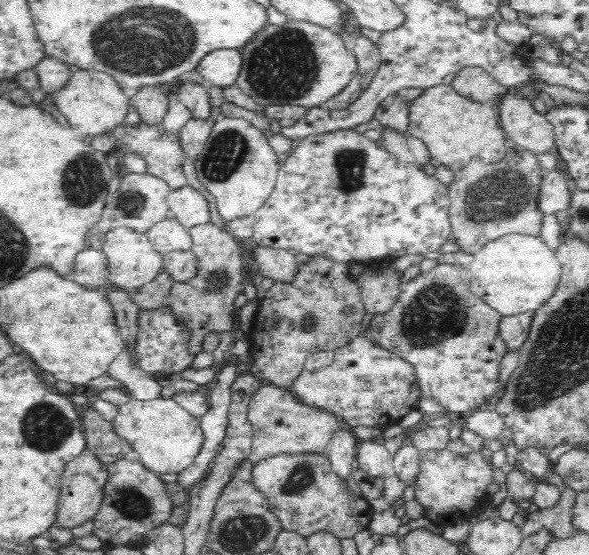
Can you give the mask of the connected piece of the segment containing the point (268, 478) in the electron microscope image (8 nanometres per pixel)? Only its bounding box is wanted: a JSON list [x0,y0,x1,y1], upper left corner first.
[251,452,370,538]

